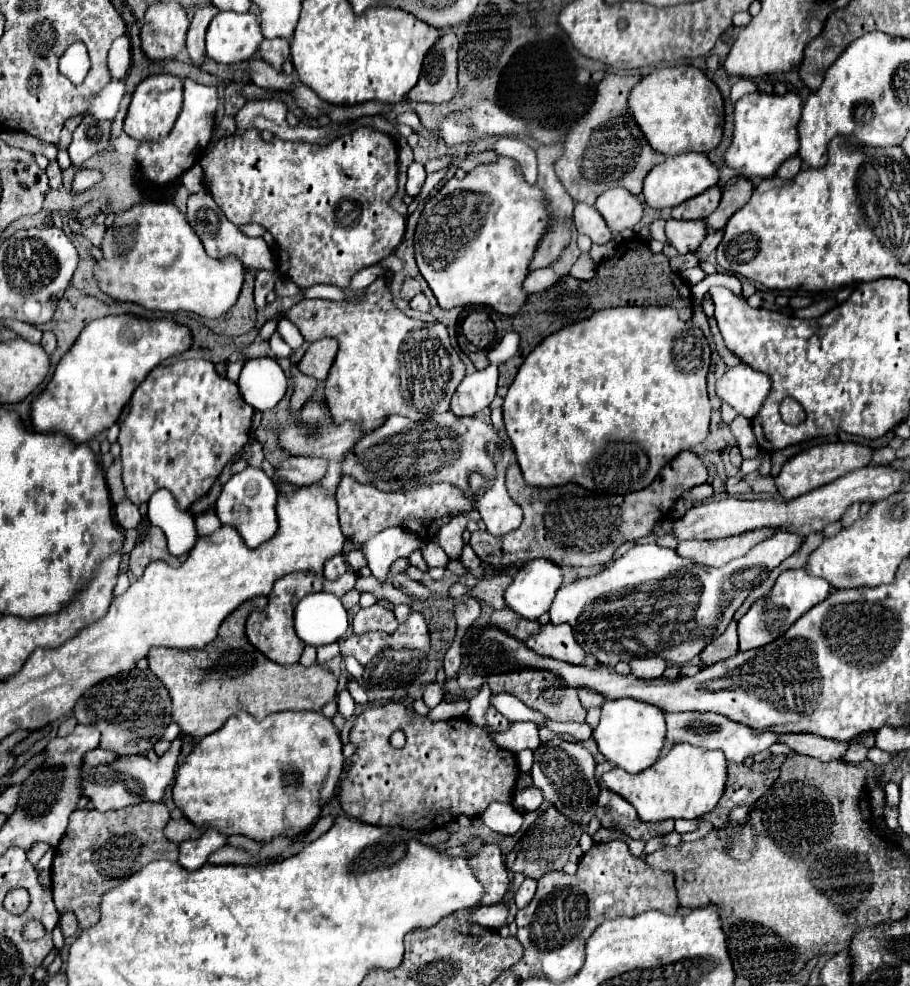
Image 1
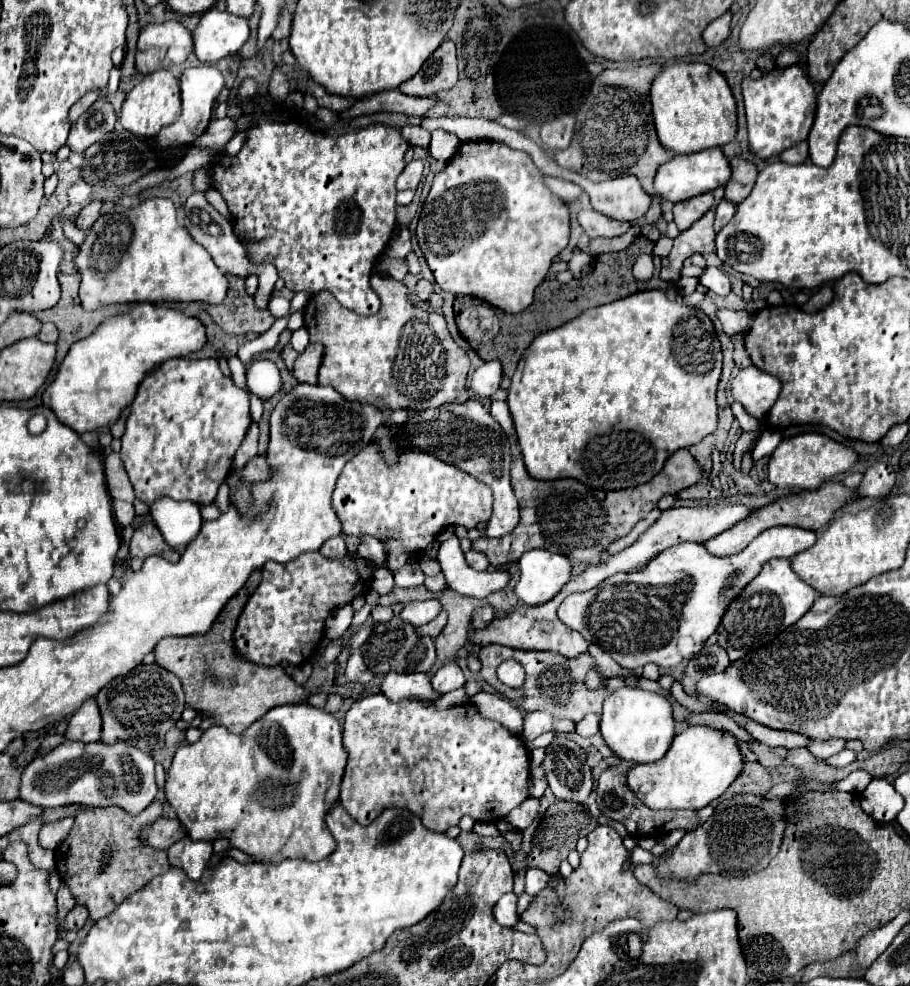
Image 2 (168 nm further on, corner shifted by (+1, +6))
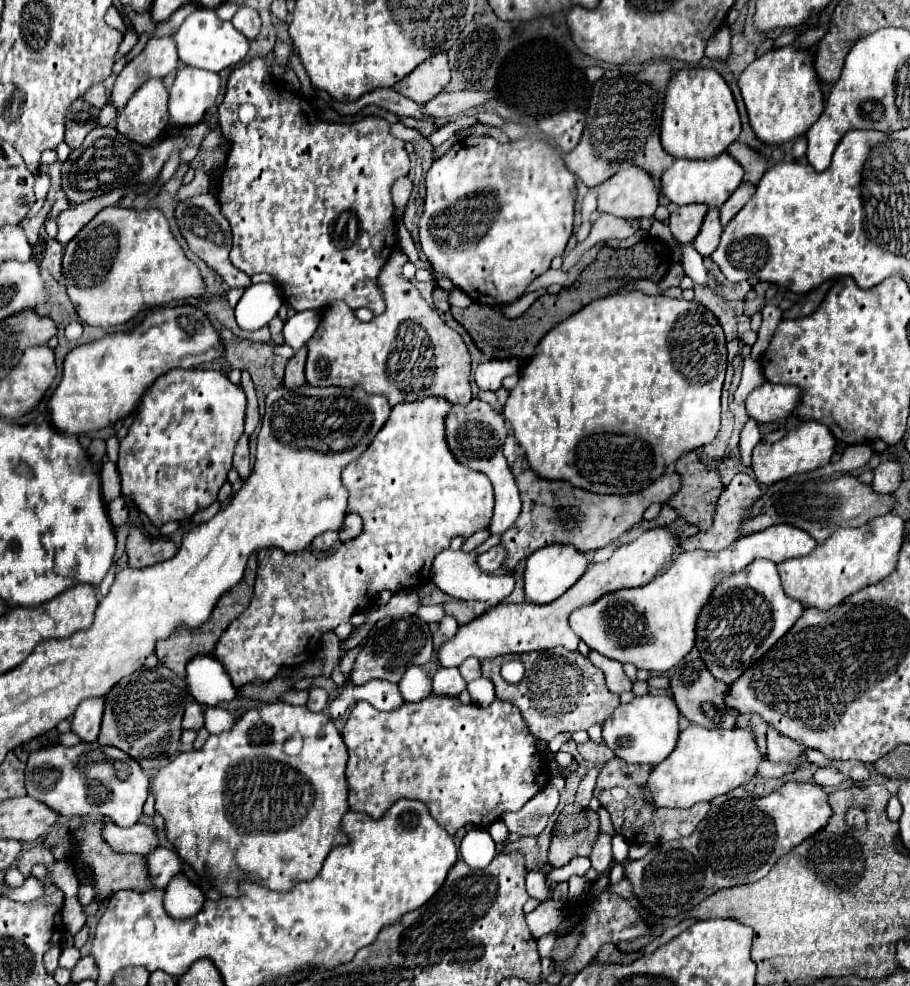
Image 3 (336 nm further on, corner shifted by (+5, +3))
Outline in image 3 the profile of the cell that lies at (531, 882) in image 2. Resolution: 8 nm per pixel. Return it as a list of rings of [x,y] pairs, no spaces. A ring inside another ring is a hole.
[[[537,869],[527,873],[527,893],[529,893],[529,897],[533,897],[533,899],[537,899],[537,901],[549,899],[547,879],[545,879]]]

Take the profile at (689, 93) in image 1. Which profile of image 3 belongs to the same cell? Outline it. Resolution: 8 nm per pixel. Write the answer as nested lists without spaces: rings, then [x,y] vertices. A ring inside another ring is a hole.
[[[683,69],[669,81],[661,123],[661,143],[673,157],[711,159],[739,137],[741,121],[729,85],[715,69]]]

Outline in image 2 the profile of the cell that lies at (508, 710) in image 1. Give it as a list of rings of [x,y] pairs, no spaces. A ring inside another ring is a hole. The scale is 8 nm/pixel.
[[[391,672],[389,676],[385,676],[385,680],[381,684],[381,692],[393,702],[399,702],[403,698],[419,698],[423,702],[435,702],[441,698],[441,694],[433,690],[431,678],[427,674]]]

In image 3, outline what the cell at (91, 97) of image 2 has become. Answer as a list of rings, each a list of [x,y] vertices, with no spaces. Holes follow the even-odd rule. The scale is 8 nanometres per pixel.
[[[95,83],[85,95],[83,95],[83,99],[87,101],[87,103],[91,103],[91,105],[95,105],[95,107],[103,107],[105,103],[107,103],[107,93],[105,93],[105,85],[103,83]]]

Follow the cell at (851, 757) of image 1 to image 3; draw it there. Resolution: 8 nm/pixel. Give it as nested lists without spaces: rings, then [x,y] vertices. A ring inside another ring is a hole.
[[[769,725],[767,729],[767,759],[771,763],[783,763],[783,761],[791,761],[799,755],[803,755],[805,747],[801,747],[799,743],[793,743],[791,739],[777,735],[777,731]]]

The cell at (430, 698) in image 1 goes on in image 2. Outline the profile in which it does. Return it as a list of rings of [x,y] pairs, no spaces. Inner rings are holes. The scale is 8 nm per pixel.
[[[449,662],[445,666],[441,666],[435,676],[431,678],[431,684],[437,692],[451,692],[451,690],[457,690],[457,688],[463,688],[465,684],[465,676],[461,672],[461,668],[457,666],[457,662]]]

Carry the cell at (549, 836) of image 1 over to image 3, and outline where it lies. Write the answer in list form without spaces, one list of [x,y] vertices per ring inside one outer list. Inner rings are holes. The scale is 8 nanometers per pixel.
[[[577,803],[565,805],[553,827],[549,847],[549,863],[553,867],[567,865],[573,857],[589,857],[593,843],[599,837],[599,815],[583,809]]]

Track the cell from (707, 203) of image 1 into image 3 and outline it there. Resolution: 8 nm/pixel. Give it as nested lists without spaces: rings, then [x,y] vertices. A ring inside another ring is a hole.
[[[683,205],[671,213],[669,229],[677,243],[691,243],[697,237],[707,209],[705,205]]]

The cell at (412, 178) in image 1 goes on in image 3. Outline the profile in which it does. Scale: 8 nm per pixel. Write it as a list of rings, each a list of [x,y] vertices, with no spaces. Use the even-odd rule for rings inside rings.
[[[401,177],[401,179],[395,181],[395,185],[393,185],[393,203],[395,203],[397,209],[403,209],[409,203],[411,189],[413,189],[413,183],[411,183],[409,177]]]

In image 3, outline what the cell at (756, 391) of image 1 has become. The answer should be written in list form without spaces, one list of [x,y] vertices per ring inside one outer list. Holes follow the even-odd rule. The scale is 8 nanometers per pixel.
[[[765,383],[747,397],[747,413],[757,423],[785,425],[801,399],[801,389],[793,385]]]

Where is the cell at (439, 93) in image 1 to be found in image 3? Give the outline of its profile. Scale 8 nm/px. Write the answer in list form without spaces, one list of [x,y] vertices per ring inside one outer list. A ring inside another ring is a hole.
[[[441,53],[421,63],[421,67],[417,67],[413,73],[409,73],[405,79],[393,85],[393,89],[399,95],[409,97],[417,103],[427,103],[443,91],[449,79],[451,79],[451,73],[447,65],[447,55]]]

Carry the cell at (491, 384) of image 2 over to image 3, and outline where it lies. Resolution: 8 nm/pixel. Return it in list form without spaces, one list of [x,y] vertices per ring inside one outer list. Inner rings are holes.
[[[521,359],[491,360],[487,363],[481,363],[475,369],[475,383],[479,389],[497,391],[501,387],[503,377],[519,373],[523,364]]]

